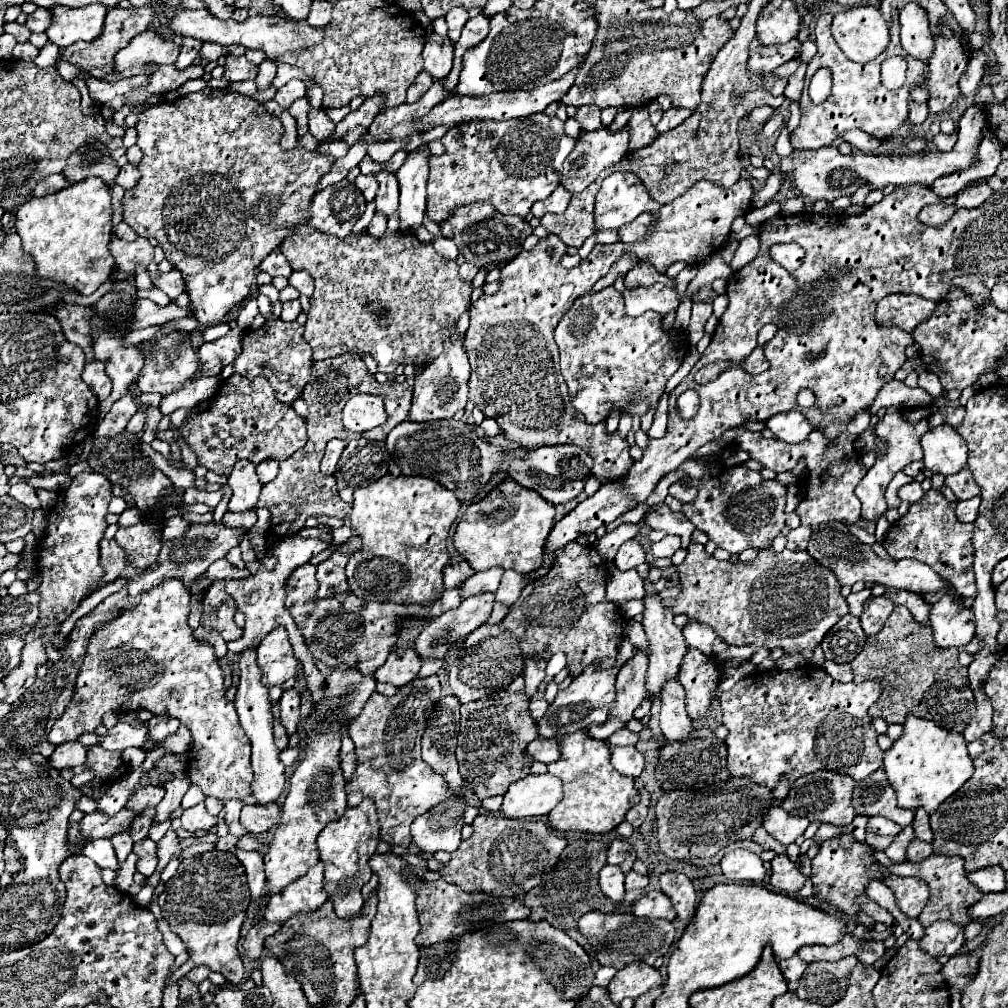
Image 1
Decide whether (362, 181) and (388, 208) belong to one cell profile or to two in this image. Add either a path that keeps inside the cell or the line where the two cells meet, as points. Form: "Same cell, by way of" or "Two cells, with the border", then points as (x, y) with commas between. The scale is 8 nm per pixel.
Two cells, with the border (375, 175), (376, 180), (378, 180), (379, 182), (379, 188), (375, 200)

